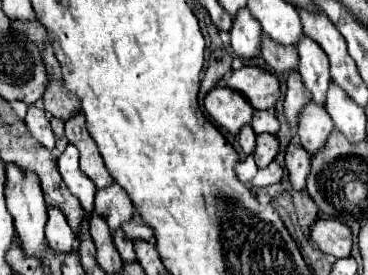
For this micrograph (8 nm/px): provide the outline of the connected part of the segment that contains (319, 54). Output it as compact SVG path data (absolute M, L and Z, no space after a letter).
M301 35L297 43L299 53L299 73L303 77L305 87L311 93L311 99L319 105L325 105L325 93L331 83L329 61L325 51L307 35Z

